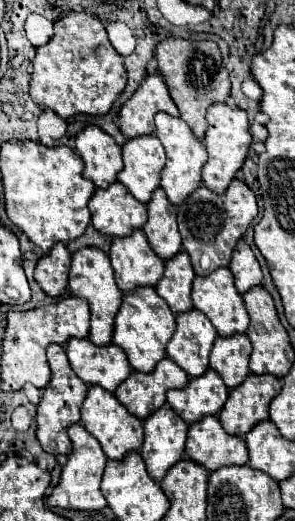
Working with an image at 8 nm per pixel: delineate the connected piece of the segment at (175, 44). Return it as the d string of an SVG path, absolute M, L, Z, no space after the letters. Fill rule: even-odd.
M164 38L154 50L154 58L158 60L158 72L164 78L168 92L180 110L180 118L190 126L192 134L202 140L206 132L206 110L230 96L228 70L222 64L218 44L212 40L192 42L184 38Z

